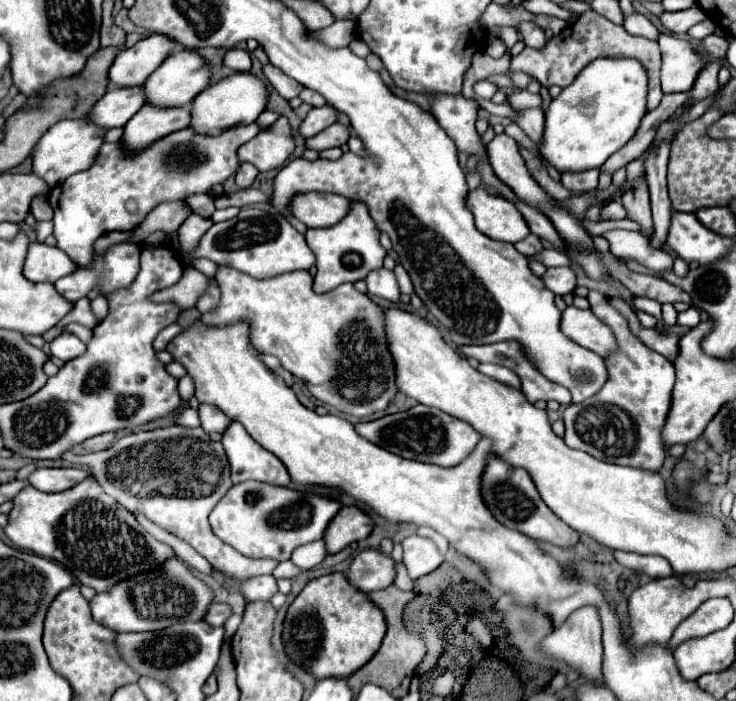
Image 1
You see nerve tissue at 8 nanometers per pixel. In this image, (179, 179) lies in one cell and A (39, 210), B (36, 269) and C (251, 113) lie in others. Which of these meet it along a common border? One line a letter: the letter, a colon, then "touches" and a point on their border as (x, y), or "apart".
A: touches (51, 207)
B: touches (67, 255)
C: touches (221, 132)

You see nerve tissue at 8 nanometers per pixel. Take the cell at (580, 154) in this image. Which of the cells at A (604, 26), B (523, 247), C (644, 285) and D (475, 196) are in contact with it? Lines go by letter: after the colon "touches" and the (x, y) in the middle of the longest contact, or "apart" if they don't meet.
A: touches (618, 57)
B: apart
C: apart
D: apart

